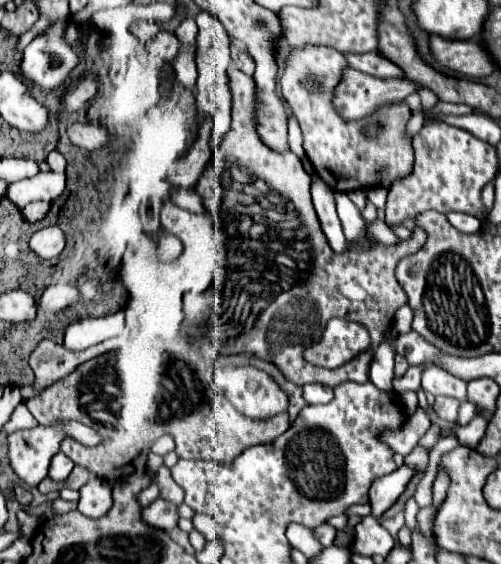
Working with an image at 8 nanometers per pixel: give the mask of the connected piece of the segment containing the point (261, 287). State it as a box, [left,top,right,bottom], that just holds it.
[176,68,426,388]

